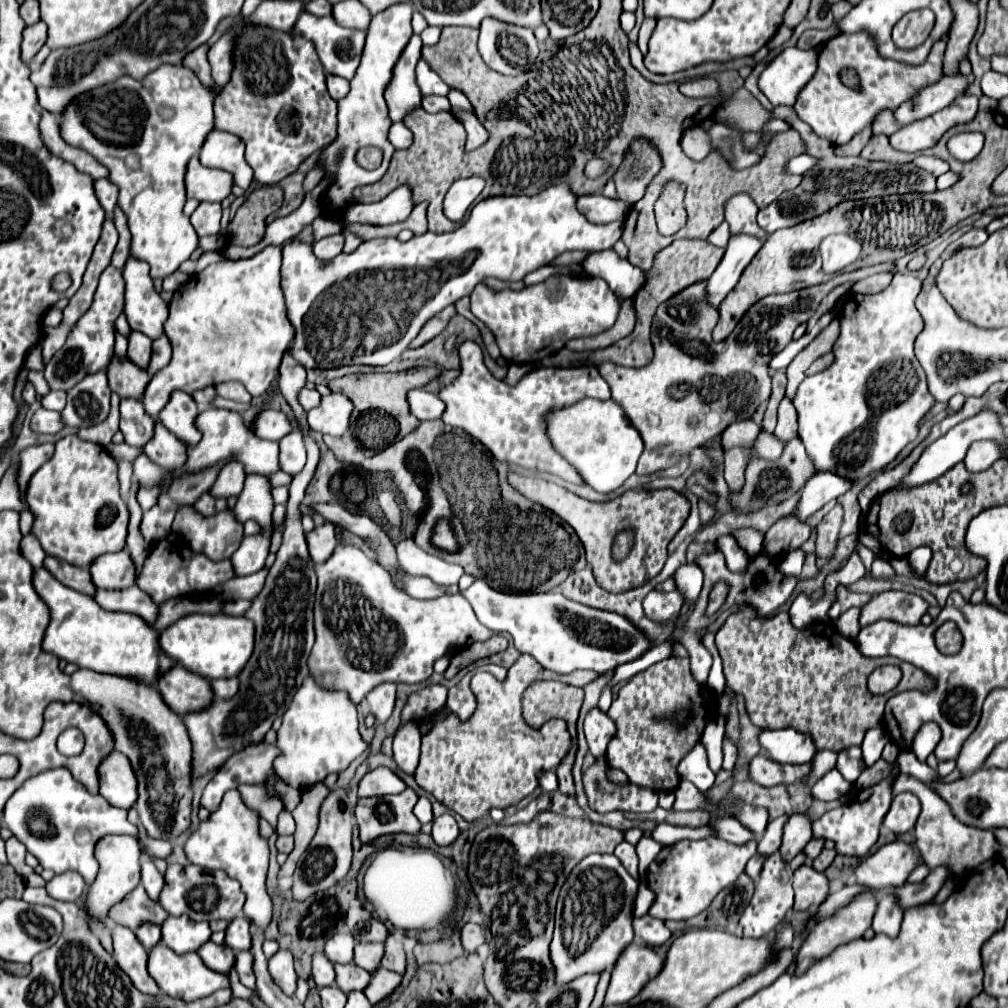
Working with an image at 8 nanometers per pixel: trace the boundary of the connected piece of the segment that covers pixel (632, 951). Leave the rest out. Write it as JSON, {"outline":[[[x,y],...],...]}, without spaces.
{"outline":[[[636,942],[628,944],[612,970],[604,1004],[622,1004],[632,1000],[634,994],[638,994],[640,988],[660,972],[662,964],[662,956],[658,956],[650,946],[640,946]]]}

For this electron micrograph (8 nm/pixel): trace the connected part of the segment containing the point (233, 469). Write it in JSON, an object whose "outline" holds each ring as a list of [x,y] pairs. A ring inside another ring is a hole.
{"outline":[[[230,462],[226,464],[220,472],[218,478],[214,482],[214,486],[208,490],[214,498],[230,498],[230,496],[238,496],[242,492],[246,480],[246,472],[238,462]]]}

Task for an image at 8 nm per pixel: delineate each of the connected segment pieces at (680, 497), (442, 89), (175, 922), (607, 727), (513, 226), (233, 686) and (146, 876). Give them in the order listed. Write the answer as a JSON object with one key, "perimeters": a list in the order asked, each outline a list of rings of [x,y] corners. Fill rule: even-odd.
{"perimeters":[[[[508,470],[508,484],[524,498],[544,506],[546,510],[554,512],[574,528],[580,542],[584,544],[586,560],[594,570],[594,578],[598,586],[614,594],[642,586],[662,570],[668,554],[666,552],[668,542],[682,528],[690,512],[690,502],[686,500],[686,496],[674,490],[628,490],[614,500],[590,502],[552,482],[544,482],[540,478],[526,478],[512,470]],[[626,528],[632,528],[636,534],[634,546],[626,560],[614,562],[612,560],[614,536]]],[[[420,58],[418,64],[416,64],[416,82],[418,82],[418,88],[424,96],[430,96],[430,94],[436,94],[436,96],[446,96],[448,94],[448,86],[440,80],[440,76],[430,68],[430,64]]],[[[168,916],[162,922],[162,944],[172,948],[176,954],[184,954],[186,950],[196,950],[200,942],[210,940],[208,922],[196,922],[188,916]]],[[[598,706],[592,708],[592,710],[586,714],[586,718],[584,718],[584,734],[586,734],[588,748],[590,748],[590,752],[592,752],[596,758],[598,758],[598,756],[604,756],[612,732],[614,732],[612,720],[606,718],[606,714],[604,714]]],[[[558,184],[558,186],[550,186],[546,190],[542,190],[540,194],[536,196],[492,196],[492,198],[486,198],[486,200],[480,200],[470,216],[466,218],[464,224],[460,224],[456,230],[448,232],[448,234],[432,234],[432,232],[426,232],[426,234],[420,234],[420,236],[414,236],[410,238],[408,242],[400,242],[396,238],[376,238],[376,240],[366,240],[362,242],[354,252],[346,254],[338,254],[336,258],[324,262],[324,260],[318,260],[312,252],[310,246],[298,242],[298,240],[290,240],[284,244],[282,248],[282,290],[284,290],[284,296],[286,296],[286,308],[288,308],[288,318],[290,318],[290,324],[294,326],[296,330],[296,336],[294,336],[294,342],[292,342],[292,354],[296,356],[296,360],[300,360],[300,364],[304,368],[336,368],[336,366],[342,366],[342,364],[370,364],[370,366],[384,366],[384,364],[390,364],[392,360],[400,358],[402,352],[408,348],[408,344],[416,338],[416,334],[420,332],[420,328],[432,318],[436,316],[440,310],[444,310],[446,306],[454,304],[456,300],[460,300],[462,296],[470,296],[470,292],[474,290],[474,286],[486,278],[486,276],[496,276],[500,280],[522,280],[528,272],[540,268],[540,266],[546,266],[550,260],[554,260],[558,254],[566,252],[566,250],[606,250],[606,248],[612,248],[614,242],[622,236],[622,222],[610,222],[608,226],[598,226],[598,224],[592,224],[588,222],[578,210],[576,210],[576,196],[572,194],[572,190],[566,186],[566,184]]],[[[238,678],[210,680],[210,688],[212,688],[212,692],[214,692],[214,700],[232,698],[232,696],[238,692]]],[[[142,860],[142,884],[144,884],[148,896],[150,896],[152,900],[158,900],[160,890],[162,890],[162,886],[164,886],[164,878],[162,878],[162,874],[156,870],[154,862],[150,862],[150,860]]]]}

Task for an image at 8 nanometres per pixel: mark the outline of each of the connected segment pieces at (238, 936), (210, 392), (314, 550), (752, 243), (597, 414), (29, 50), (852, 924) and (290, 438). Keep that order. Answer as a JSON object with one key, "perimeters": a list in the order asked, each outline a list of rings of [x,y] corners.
{"perimeters":[[[[244,916],[234,918],[228,924],[226,946],[230,946],[234,952],[236,950],[248,950],[248,946],[252,946],[252,942],[250,942],[250,922]]],[[[208,386],[208,388],[202,388],[202,390],[196,390],[196,392],[192,392],[192,398],[196,400],[196,404],[204,410],[204,408],[208,408],[210,406],[210,400],[216,396],[216,390],[212,388],[212,386]]],[[[322,524],[316,526],[312,532],[306,532],[306,544],[310,558],[320,564],[332,556],[332,550],[336,548],[336,536],[334,536],[334,524]]],[[[750,234],[730,236],[724,256],[720,260],[720,266],[708,278],[708,300],[712,302],[712,306],[718,306],[726,298],[726,294],[736,286],[742,270],[750,264],[750,260],[762,248],[762,242],[764,240]]],[[[584,398],[572,406],[550,410],[544,416],[546,434],[556,452],[582,476],[596,492],[614,492],[636,470],[636,462],[644,450],[638,430],[622,414],[612,400]]],[[[36,22],[32,26],[26,26],[22,32],[22,60],[26,64],[32,62],[32,58],[38,54],[38,50],[44,46],[46,42],[46,24],[44,22]]],[[[866,890],[866,892],[860,892],[848,906],[844,908],[838,908],[832,916],[826,916],[826,918],[820,918],[820,922],[816,922],[812,926],[812,930],[808,932],[802,948],[798,950],[798,956],[796,956],[796,976],[804,974],[814,962],[818,962],[820,958],[832,954],[838,946],[842,944],[848,944],[852,940],[858,940],[872,924],[872,916],[876,912],[876,896],[872,890]]],[[[290,432],[280,440],[280,470],[296,476],[306,464],[306,446],[300,432]]]]}

